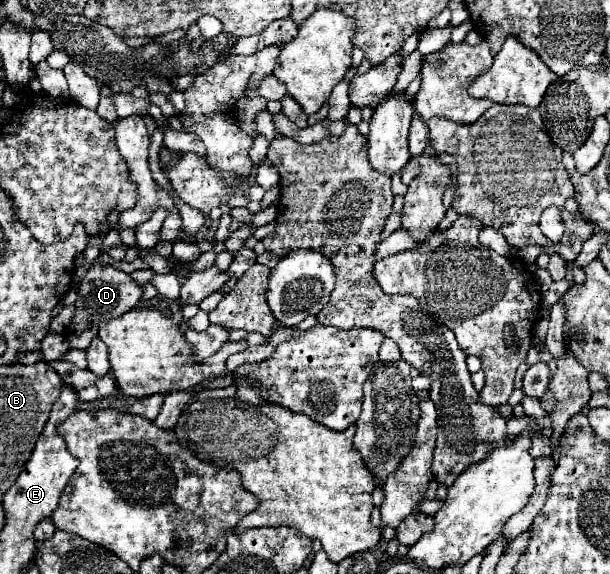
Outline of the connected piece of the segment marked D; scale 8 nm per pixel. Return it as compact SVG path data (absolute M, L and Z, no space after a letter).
M92 264L92 268L88 270L88 274L84 276L84 280L78 286L78 300L76 300L76 310L74 310L74 318L68 326L68 342L70 348L80 348L86 350L90 340L96 336L96 326L102 320L108 318L116 318L128 310L132 310L138 302L142 300L142 286L136 284L130 274L108 266L108 264Z

